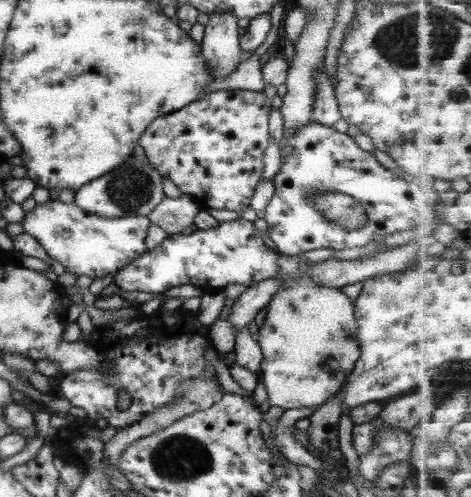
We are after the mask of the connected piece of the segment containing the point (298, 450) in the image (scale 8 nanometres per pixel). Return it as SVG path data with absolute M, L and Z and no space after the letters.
M308 406L307 408L290 408L284 410L279 417L277 426L272 430L273 445L277 451L287 460L287 463L294 465L310 466L314 470L325 467L334 471L332 467L321 461L314 461L297 440L297 433L294 430L294 424L299 418L308 418L308 416L317 408L317 406Z

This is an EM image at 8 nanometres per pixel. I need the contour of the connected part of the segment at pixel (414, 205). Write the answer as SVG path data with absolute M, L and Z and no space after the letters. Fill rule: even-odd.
M315 122L299 125L280 146L280 167L272 178L273 194L264 208L264 220L271 242L275 244L277 253L285 256L299 255L306 250L315 248L355 248L364 246L368 242L377 242L388 234L398 232L402 237L413 234L439 236L444 223L438 218L437 206L442 202L440 192L431 182L417 182L410 180L400 173L389 172L380 165L373 154L359 149L345 133L339 133L332 127L323 126ZM320 192L340 192L357 199L366 214L366 223L359 229L343 231L331 224L315 207L310 200Z

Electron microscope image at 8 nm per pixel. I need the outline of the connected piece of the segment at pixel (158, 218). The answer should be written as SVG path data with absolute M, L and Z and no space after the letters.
M181 193L177 198L164 196L147 218L166 234L179 234L185 226L191 226L199 210L201 209L192 197Z

